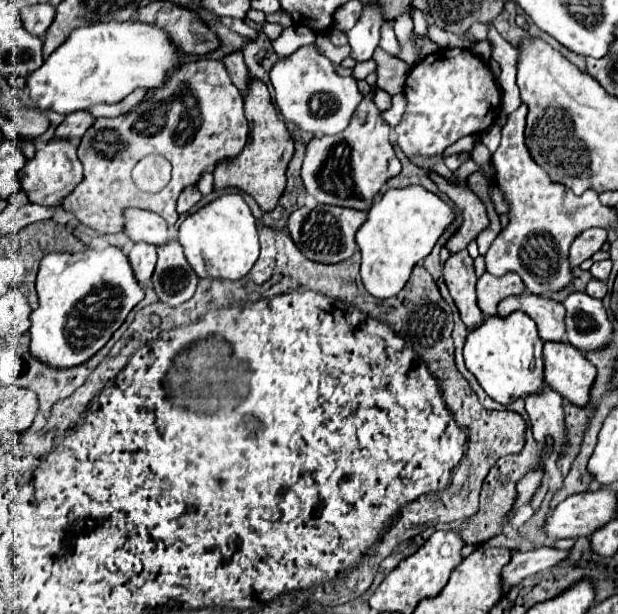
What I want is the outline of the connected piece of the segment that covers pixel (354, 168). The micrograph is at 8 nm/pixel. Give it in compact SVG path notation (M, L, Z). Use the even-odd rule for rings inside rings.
M372 93L352 117L352 123L334 137L314 137L306 145L302 165L302 181L318 203L340 205L352 209L368 209L382 185L400 173L400 161L390 143L390 125L380 117L380 109L372 103Z

